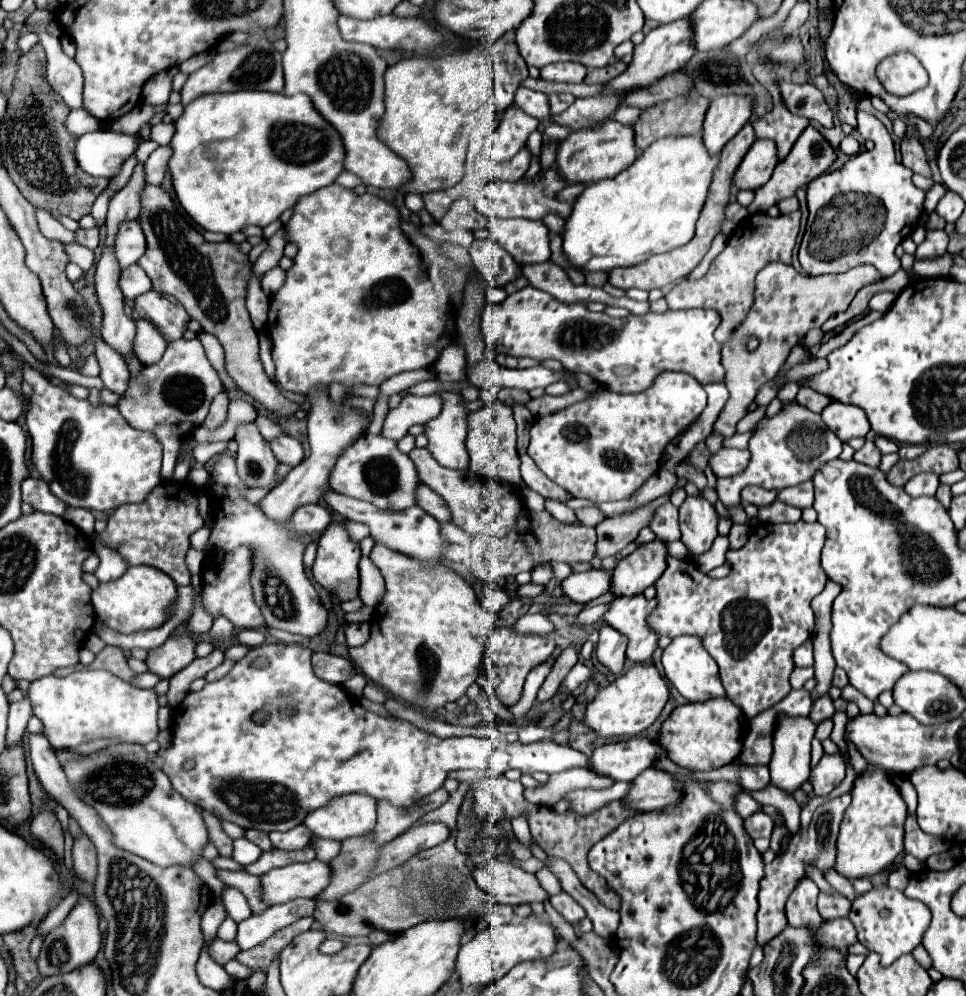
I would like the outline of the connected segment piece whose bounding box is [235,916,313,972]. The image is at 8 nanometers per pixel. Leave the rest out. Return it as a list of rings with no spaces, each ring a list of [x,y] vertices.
[[[301,918],[297,920],[295,924],[291,924],[289,928],[283,928],[281,932],[275,932],[273,938],[269,938],[265,944],[257,946],[257,948],[251,948],[247,952],[239,952],[235,956],[237,962],[241,962],[243,966],[247,966],[251,972],[259,972],[259,970],[269,970],[271,962],[275,960],[275,956],[301,932],[309,930],[313,926],[313,918]]]

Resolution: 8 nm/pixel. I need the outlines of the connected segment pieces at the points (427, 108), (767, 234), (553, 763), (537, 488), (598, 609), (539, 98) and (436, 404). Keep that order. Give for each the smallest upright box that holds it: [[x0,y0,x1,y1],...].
[[377,40,493,194],[665,212,801,342],[157,644,589,832],[521,454,571,502],[579,604,607,626],[515,86,549,120],[381,392,443,442]]

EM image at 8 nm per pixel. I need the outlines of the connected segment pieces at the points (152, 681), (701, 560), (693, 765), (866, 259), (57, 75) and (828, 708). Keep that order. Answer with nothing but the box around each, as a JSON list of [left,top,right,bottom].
[[135,672,161,688],[693,538,729,574],[659,696,747,772],[799,112,925,276],[29,22,83,108],[809,694,835,724]]

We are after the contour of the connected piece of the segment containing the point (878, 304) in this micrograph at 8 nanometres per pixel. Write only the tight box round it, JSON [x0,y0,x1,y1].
[869,294,895,312]

